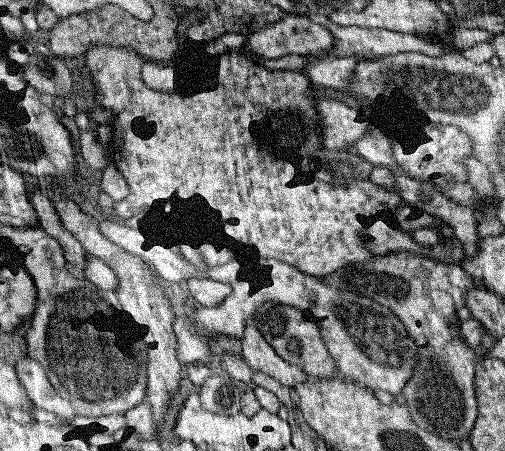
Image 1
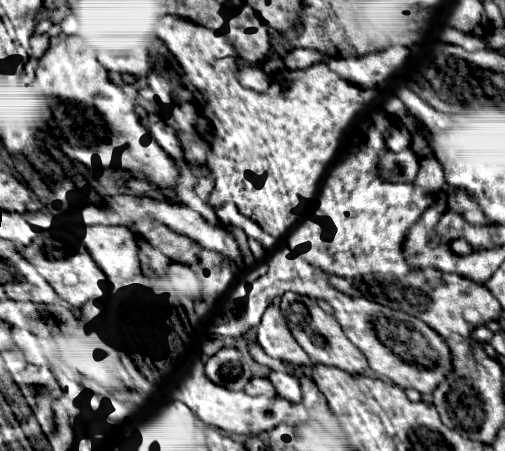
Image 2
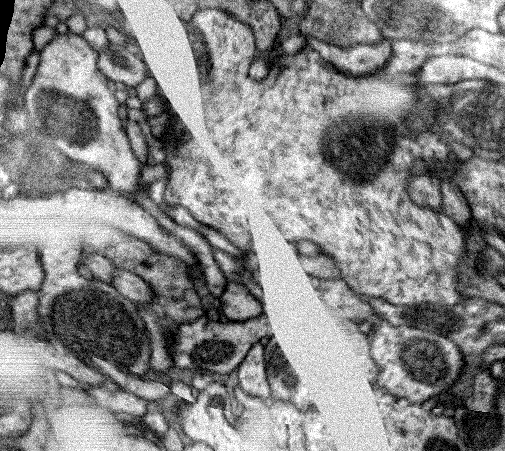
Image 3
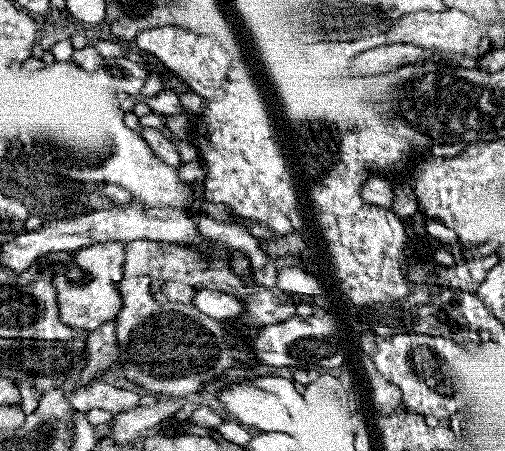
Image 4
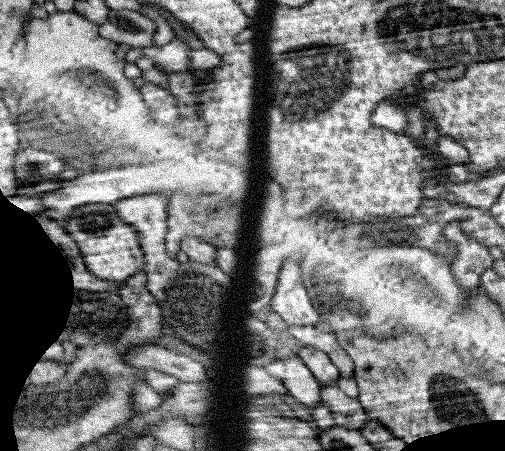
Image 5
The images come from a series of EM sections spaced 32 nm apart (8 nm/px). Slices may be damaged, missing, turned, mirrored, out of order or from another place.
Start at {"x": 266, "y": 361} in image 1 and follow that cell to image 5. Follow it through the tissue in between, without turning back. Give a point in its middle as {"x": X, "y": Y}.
{"x": 297, "y": 310}

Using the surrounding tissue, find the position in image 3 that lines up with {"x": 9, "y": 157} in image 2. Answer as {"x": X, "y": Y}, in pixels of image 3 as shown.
{"x": 3, "y": 145}

